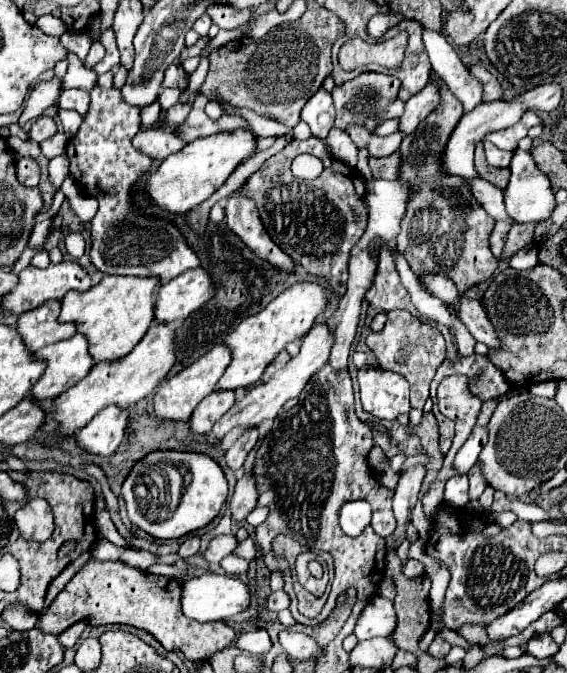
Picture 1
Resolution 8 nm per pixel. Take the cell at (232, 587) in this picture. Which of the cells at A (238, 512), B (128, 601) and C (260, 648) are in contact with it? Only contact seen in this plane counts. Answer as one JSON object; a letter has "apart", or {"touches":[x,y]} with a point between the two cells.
{"A":"apart","B":{"touches":[192,618]},"C":"apart"}

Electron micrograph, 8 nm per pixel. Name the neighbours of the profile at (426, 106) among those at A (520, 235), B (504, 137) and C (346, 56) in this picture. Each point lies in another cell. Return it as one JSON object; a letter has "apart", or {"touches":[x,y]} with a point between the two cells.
{"A":"apart","B":"apart","C":"apart"}

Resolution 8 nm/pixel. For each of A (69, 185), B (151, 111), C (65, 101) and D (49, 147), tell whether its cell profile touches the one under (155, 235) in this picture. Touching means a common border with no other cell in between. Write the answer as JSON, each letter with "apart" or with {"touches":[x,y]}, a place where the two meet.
{"A":{"touches":[88,195]},"B":{"touches":[140,117]},"C":{"touches":[88,106]},"D":{"touches":[66,145]}}

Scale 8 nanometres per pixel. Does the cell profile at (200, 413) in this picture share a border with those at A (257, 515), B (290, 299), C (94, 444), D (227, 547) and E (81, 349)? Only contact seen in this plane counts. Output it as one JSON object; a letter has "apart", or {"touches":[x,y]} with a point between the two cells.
{"A":"apart","B":{"touches":[224,390]},"C":"apart","D":"apart","E":"apart"}

